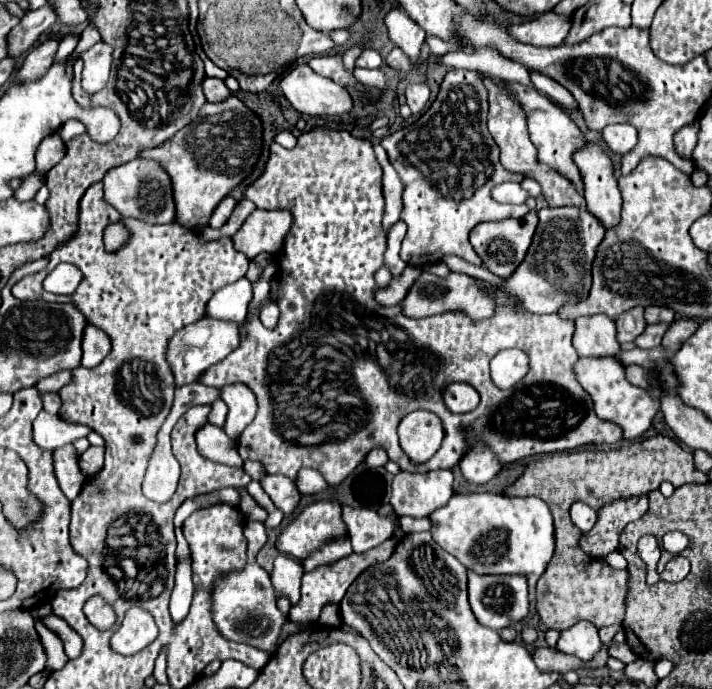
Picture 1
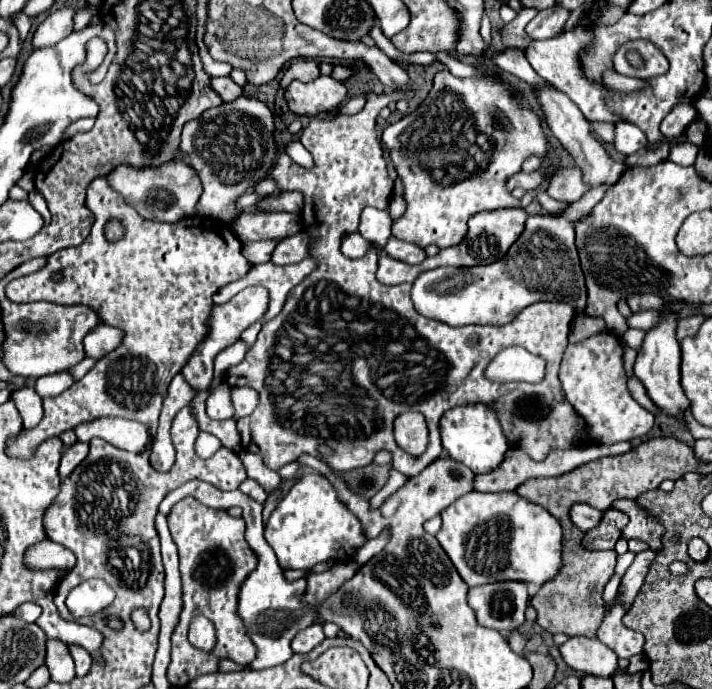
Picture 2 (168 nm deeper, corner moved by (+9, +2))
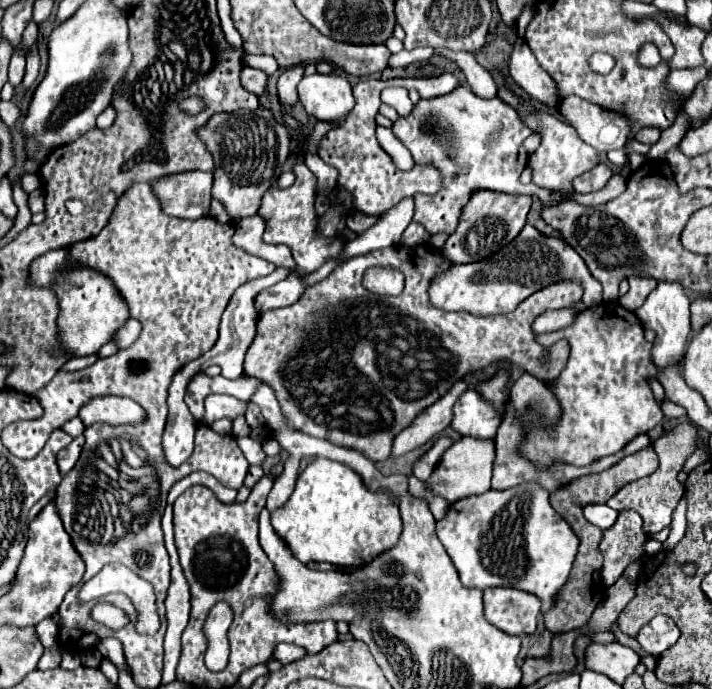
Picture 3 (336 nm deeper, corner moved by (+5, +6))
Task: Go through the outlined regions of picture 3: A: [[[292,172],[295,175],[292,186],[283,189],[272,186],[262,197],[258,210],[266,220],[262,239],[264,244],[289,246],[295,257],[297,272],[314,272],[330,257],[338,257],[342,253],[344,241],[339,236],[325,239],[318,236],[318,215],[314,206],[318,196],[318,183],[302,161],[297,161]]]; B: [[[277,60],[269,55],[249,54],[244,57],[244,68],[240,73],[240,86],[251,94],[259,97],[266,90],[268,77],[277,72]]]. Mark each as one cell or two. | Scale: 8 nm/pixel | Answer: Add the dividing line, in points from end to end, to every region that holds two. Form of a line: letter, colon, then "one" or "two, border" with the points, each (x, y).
A: one
B: two, border (244, 65), (258, 68), (268, 76)

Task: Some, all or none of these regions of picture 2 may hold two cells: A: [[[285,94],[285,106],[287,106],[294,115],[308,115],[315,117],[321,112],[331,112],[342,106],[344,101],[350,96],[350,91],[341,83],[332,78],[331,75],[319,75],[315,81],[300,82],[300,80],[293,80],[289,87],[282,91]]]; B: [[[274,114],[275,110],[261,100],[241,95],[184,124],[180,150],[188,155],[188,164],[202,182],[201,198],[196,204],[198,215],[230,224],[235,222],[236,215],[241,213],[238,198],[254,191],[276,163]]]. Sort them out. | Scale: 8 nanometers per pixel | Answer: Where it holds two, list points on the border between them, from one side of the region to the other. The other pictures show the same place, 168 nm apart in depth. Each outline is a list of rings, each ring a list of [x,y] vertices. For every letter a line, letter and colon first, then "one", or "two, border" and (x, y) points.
A: one
B: one

